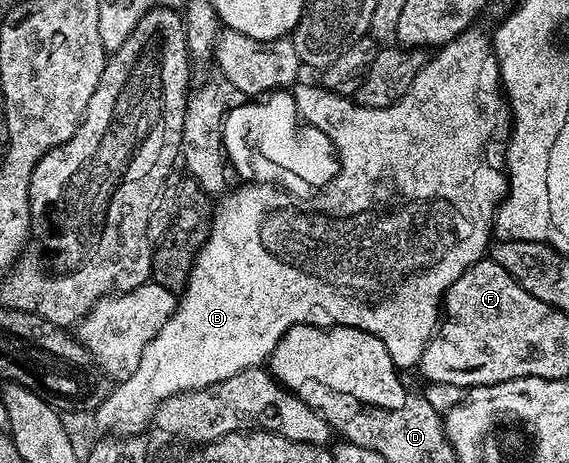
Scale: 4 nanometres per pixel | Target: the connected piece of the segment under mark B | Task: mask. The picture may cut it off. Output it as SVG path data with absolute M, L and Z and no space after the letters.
M472 28L461 32L452 42L438 47L428 57L425 68L417 72L417 80L413 80L409 92L405 92L401 100L385 108L365 108L350 97L324 90L319 84L296 85L293 94L307 94L307 106L311 106L311 110L319 110L319 126L323 126L323 130L327 131L331 138L335 138L335 142L339 142L339 150L343 150L343 166L347 166L347 174L343 174L343 178L339 178L339 182L334 182L331 186L331 198L327 198L327 210L319 210L319 214L311 214L311 210L307 210L307 214L303 214L303 210L291 210L286 194L276 194L274 189L254 184L240 185L220 201L224 202L216 208L215 214L213 213L210 219L211 231L201 252L195 257L187 286L178 299L173 316L165 320L161 332L157 332L157 336L153 336L153 340L149 340L149 344L145 346L145 352L141 354L141 364L137 364L137 372L133 372L133 376L118 383L108 393L106 400L93 412L95 426L107 433L104 435L142 435L143 429L152 425L155 410L167 397L187 391L203 390L209 385L215 385L231 376L236 376L242 370L262 367L270 359L273 348L277 348L281 336L285 336L285 332L289 332L289 328L297 324L325 327L348 326L364 330L377 336L381 344L389 348L389 356L400 371L407 372L410 366L411 369L418 367L421 352L425 350L425 344L435 333L441 321L443 295L453 284L453 280L457 280L457 276L465 272L465 268L477 264L488 253L493 242L495 207L507 197L509 189L506 173L500 167L498 170L487 155L491 141L498 134L506 135L509 130L509 107L503 93L503 83L499 80L495 47L488 35L486 38L479 28Z

